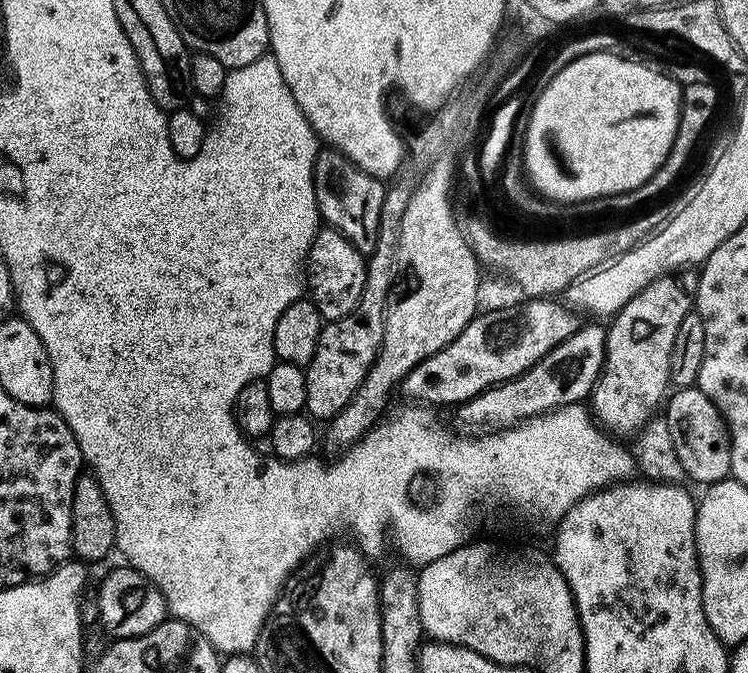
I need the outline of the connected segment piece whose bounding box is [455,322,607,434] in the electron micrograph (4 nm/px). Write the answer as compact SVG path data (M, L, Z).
M598 322L583 323L568 339L546 353L535 365L520 376L480 393L469 402L459 405L456 416L461 429L472 434L485 430L512 428L521 420L539 416L563 405L581 403L587 399L596 384L605 360L607 329Z

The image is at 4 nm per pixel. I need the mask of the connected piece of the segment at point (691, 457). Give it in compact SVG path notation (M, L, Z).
M691 386L673 391L667 397L666 408L667 404L666 419L670 437L673 438L674 449L682 462L687 479L697 480L700 486L729 479L732 440L728 437L728 425L724 415L716 409L713 400L706 398L706 394L702 394L699 387Z

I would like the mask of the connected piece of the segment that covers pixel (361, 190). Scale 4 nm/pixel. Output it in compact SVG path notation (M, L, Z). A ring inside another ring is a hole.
M326 148L317 156L315 196L321 219L329 227L339 230L365 256L371 255L377 247L382 202L385 200L386 192L385 183L379 177L367 174L337 150Z

